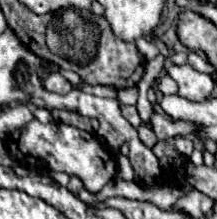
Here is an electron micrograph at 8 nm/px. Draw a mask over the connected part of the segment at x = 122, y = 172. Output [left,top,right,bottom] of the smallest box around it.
[117,156,133,180]

